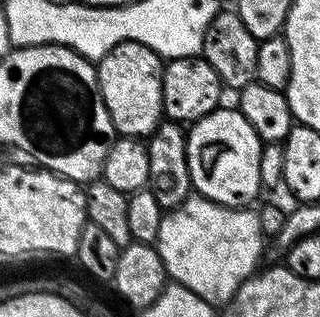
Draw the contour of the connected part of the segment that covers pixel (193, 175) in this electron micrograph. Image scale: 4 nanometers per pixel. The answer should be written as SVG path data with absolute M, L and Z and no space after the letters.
M220 106L209 115L203 116L190 125L187 133L187 157L189 158L189 178L192 189L207 200L217 202L226 208L245 208L254 205L255 195L261 192L261 150L264 141L259 139L257 130L247 121L241 111Z

